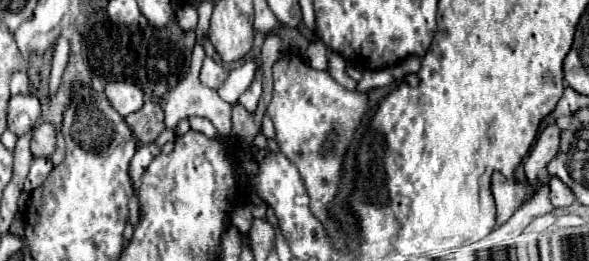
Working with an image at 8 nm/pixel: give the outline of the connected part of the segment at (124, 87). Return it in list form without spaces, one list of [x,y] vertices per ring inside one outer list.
[[[112,82],[106,86],[106,96],[112,102],[112,106],[116,108],[116,112],[120,112],[122,116],[128,116],[136,110],[142,108],[144,104],[144,92],[138,84],[132,82]]]

